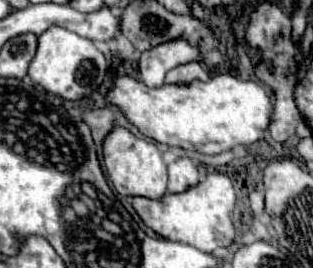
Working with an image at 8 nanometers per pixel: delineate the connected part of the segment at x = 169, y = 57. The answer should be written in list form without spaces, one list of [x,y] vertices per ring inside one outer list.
[[[183,38],[157,44],[155,48],[149,48],[141,54],[139,70],[143,84],[149,88],[159,88],[165,84],[165,74],[169,70],[187,62],[201,62],[201,50],[197,46]]]

